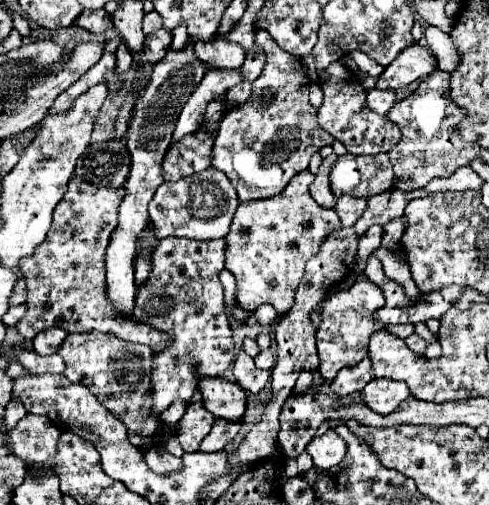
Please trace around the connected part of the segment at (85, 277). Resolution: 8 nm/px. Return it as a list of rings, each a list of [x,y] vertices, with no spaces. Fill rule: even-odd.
[[[73,176],[69,188],[53,210],[51,232],[33,256],[21,260],[21,272],[27,280],[27,314],[17,322],[23,338],[31,340],[37,332],[57,326],[65,332],[113,332],[117,338],[137,344],[147,344],[161,350],[169,338],[145,324],[123,320],[105,298],[105,248],[111,230],[117,226],[117,208],[123,198],[123,188],[99,188],[83,178]]]

